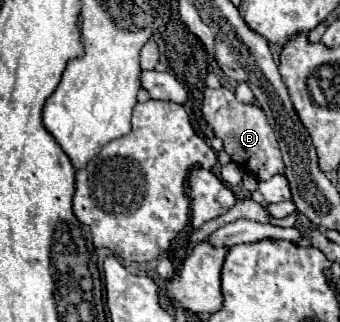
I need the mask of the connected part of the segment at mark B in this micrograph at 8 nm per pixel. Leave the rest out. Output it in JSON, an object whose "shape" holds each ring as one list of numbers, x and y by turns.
{"shape":[[218,87,218,89,204,91,202,113,208,125,214,129,216,137,224,141,224,151,232,157,232,161,252,171,258,177,258,181,268,181,274,173,284,173,284,163,282,163,276,135,260,107,244,105,236,101,232,91,228,91,226,87]]}

